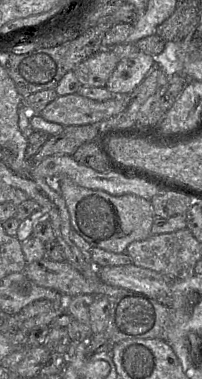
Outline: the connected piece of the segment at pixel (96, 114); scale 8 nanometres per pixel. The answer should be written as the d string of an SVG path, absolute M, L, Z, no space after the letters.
M75 93L58 96L38 114L63 127L81 126L106 122L124 107L125 97L114 96L106 101L95 101Z

